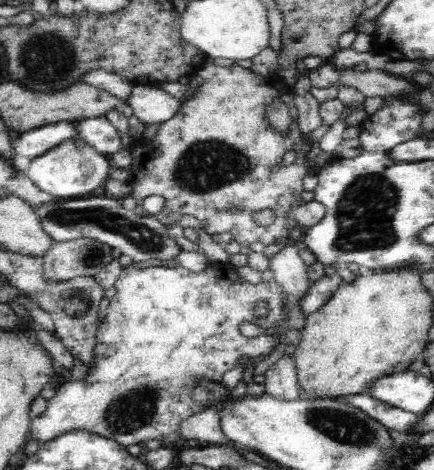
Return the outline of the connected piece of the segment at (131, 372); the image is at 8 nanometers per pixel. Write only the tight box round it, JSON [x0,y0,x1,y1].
[28,261,285,447]

